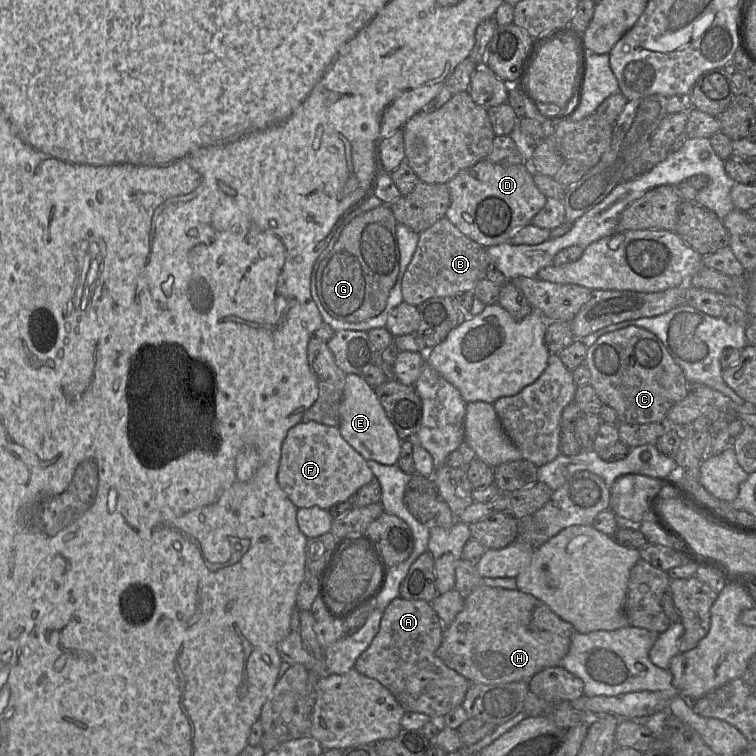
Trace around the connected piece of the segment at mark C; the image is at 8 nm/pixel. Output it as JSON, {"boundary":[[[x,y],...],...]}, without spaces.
{"boundary":[[[628,326],[603,334],[588,347],[584,364],[589,368],[591,374],[589,385],[595,390],[604,405],[615,410],[618,423],[665,422],[669,409],[688,395],[689,382],[683,370],[676,364],[662,341],[644,328]]]}

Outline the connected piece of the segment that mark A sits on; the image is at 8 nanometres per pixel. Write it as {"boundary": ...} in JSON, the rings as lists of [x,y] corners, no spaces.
{"boundary":[[[398,597],[385,608],[378,633],[357,658],[354,669],[379,681],[406,712],[442,719],[446,713],[462,705],[469,687],[469,681],[446,666],[436,654],[444,628],[431,603]]]}

